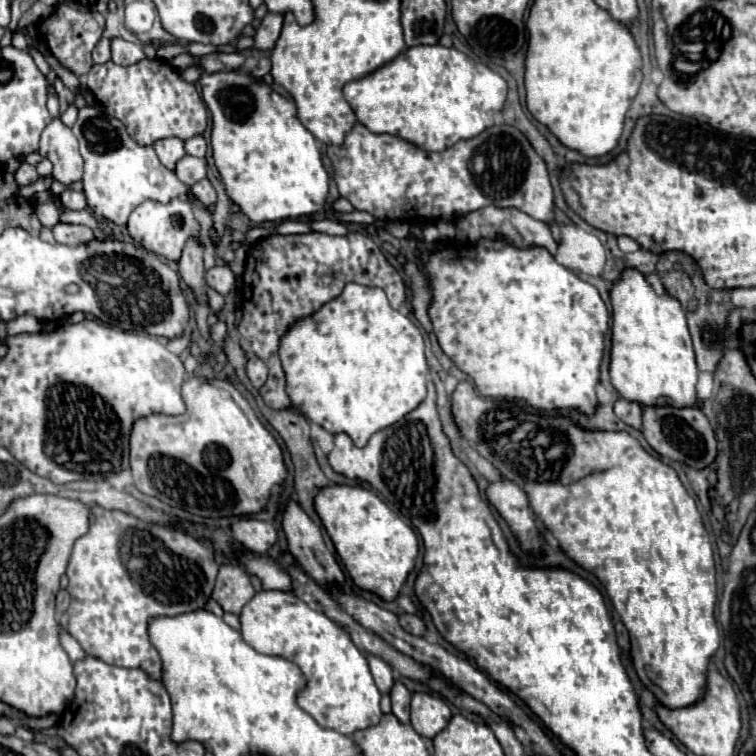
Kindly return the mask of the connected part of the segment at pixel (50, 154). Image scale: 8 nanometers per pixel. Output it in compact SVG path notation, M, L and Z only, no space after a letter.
M55 118L41 134L39 154L53 162L53 178L63 186L79 182L83 176L83 158L77 148L77 138L59 118Z

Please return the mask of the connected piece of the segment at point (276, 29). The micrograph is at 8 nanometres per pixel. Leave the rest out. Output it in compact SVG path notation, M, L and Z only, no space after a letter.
M267 12L265 18L261 20L261 26L255 30L255 48L271 50L281 34L281 26L283 26L283 16Z

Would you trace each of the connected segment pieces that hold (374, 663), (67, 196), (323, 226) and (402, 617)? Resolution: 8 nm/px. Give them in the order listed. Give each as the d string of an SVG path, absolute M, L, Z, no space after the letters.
M367 654L367 662L369 662L369 668L371 668L371 674L373 674L373 680L377 684L377 688L385 694L389 694L389 688L393 686L393 670L391 666L381 660L379 656L373 656L373 654Z
M65 188L65 192L61 194L61 202L67 210L81 210L85 208L85 194L83 192L77 192L77 190L71 190L71 188Z
M330 219L324 220L311 220L309 222L310 227L315 232L326 233L329 235L344 236L348 233L346 226L338 221L332 221Z
M399 614L399 624L405 632L409 632L413 636L423 636L425 634L425 626L423 626L421 618L415 616L415 614Z

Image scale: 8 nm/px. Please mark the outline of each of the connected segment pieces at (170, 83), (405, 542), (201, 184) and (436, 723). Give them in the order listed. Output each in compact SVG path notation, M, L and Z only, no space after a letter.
M141 60L133 66L119 66L115 62L105 62L105 64L93 64L93 68L89 70L89 74L85 76L85 86L89 88L89 92L93 94L93 98L105 108L107 114L115 116L117 120L121 120L129 132L129 136L139 142L139 144L155 144L161 138L193 138L197 134L203 134L205 126L207 126L207 108L201 100L201 96L197 94L193 84L183 82L183 78L179 76L179 72L169 66L169 62L163 60Z
M329 484L325 488L319 490L319 494L315 496L315 510L329 534L329 538L335 544L335 550L345 566L345 570L349 572L351 580L361 588L361 590L369 590L377 596L381 596L383 600L393 600L401 586L405 584L407 574L413 570L415 558L419 554L419 542L415 532L369 488L361 488L359 484L349 486L349 484Z
M207 178L195 182L195 184L191 186L191 192L193 192L193 196L195 196L201 204L205 204L205 206L213 206L215 200L217 200L217 194L215 194L215 190L213 190L213 186L211 186L211 182L209 182Z
M415 692L411 698L411 726L421 736L433 738L441 732L451 720L449 704L435 694L429 692Z

